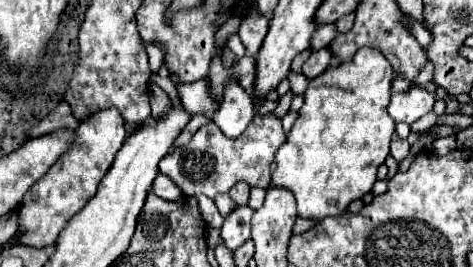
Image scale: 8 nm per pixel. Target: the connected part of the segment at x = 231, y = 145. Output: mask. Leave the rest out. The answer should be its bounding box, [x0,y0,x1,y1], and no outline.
[159,113,285,199]

